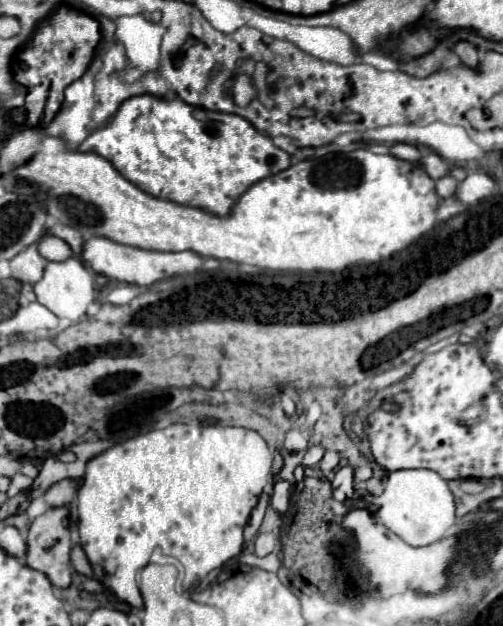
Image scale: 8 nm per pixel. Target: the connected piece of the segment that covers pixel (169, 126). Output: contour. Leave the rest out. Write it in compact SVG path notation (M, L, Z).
M135 95L123 101L117 109L117 115L101 129L89 133L89 137L79 145L79 151L91 151L105 157L127 181L153 197L201 207L215 215L227 215L235 199L247 187L269 175L285 171L291 165L291 157L283 149L275 147L267 135L257 133L257 129L247 119L239 115L191 107L179 97L155 95Z

